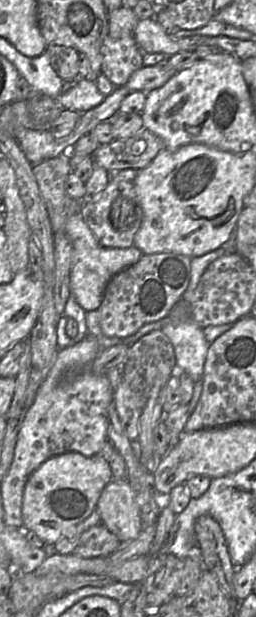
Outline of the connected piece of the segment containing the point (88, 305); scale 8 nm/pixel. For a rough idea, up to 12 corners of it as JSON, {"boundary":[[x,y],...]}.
{"boundary":[[81,215],[65,230],[73,246],[71,293],[96,311],[113,276],[143,254],[102,247]]}

